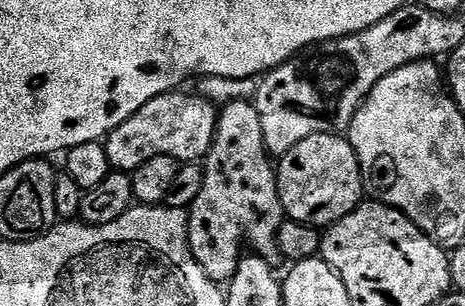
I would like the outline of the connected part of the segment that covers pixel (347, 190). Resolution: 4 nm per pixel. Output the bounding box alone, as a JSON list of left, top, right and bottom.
[277,132,364,228]

